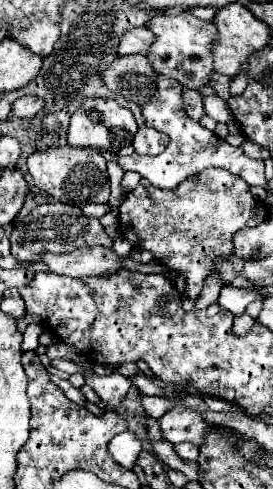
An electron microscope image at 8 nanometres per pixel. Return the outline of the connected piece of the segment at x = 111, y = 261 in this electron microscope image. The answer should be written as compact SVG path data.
M75 248L67 254L43 252L41 256L35 256L27 264L33 266L37 262L43 262L49 268L49 272L53 272L53 274L65 274L71 278L99 276L103 272L123 270L121 256L109 248Z

